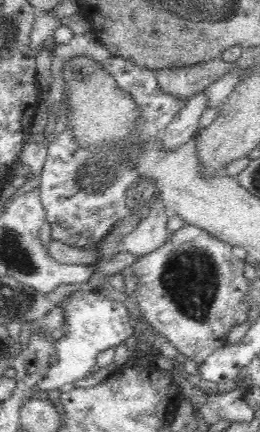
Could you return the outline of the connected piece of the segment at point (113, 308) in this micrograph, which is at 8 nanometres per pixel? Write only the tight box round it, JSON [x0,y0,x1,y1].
[38,291,133,390]

